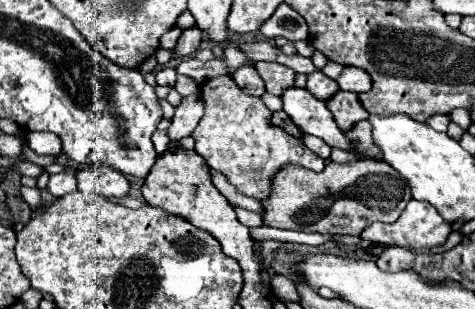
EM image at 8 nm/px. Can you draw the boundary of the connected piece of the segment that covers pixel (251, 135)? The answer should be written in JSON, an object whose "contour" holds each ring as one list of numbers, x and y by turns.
{"contour":[[226,74,226,76,204,80,200,84,200,94,202,94,202,102,204,102,204,116,202,116,200,124,196,126,196,130,192,132,192,138,196,142,194,150,206,160,206,164,210,168,222,172,240,194,256,198,258,202,264,202,272,190,272,176,286,164,298,164,298,166,304,166,304,168,316,170,316,172,324,170,324,160,320,156,316,156,312,150,308,150,298,138,286,134,280,126,270,124,272,112,264,106,264,102,260,98,244,94,242,88,234,84,232,76]]}

